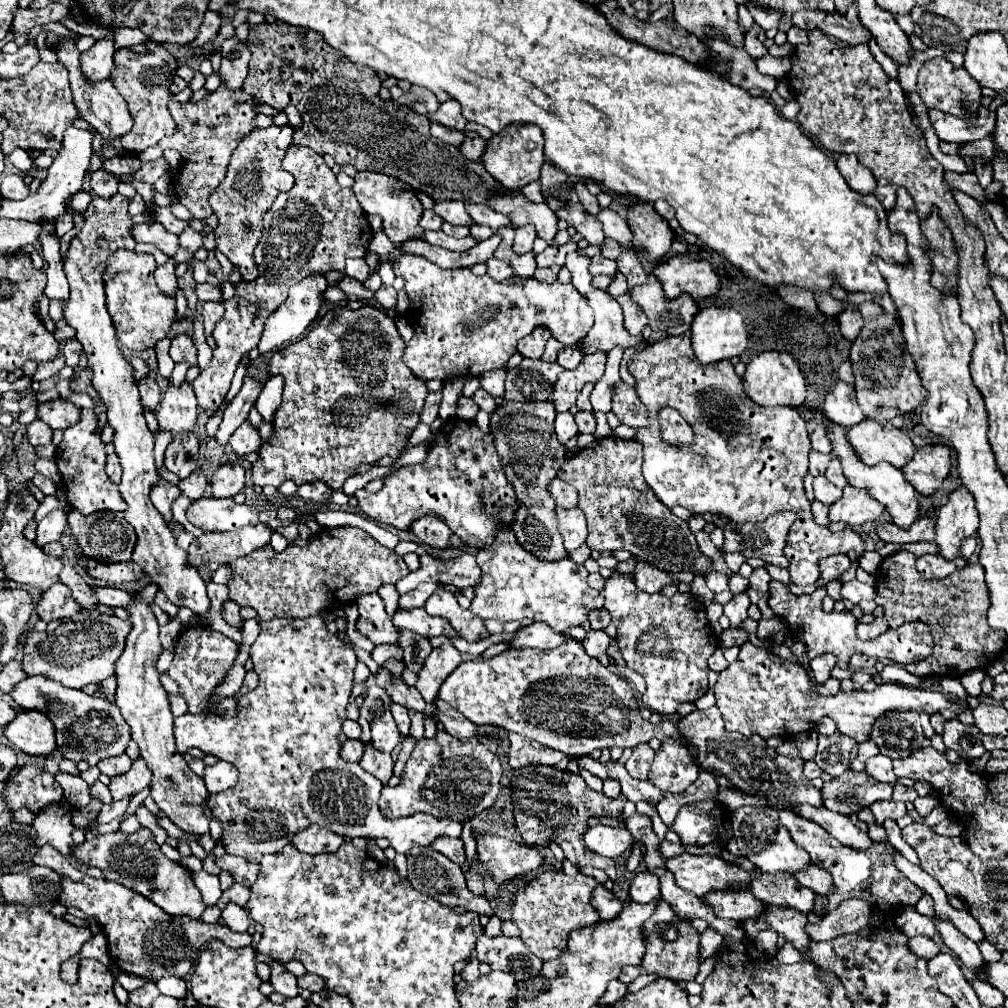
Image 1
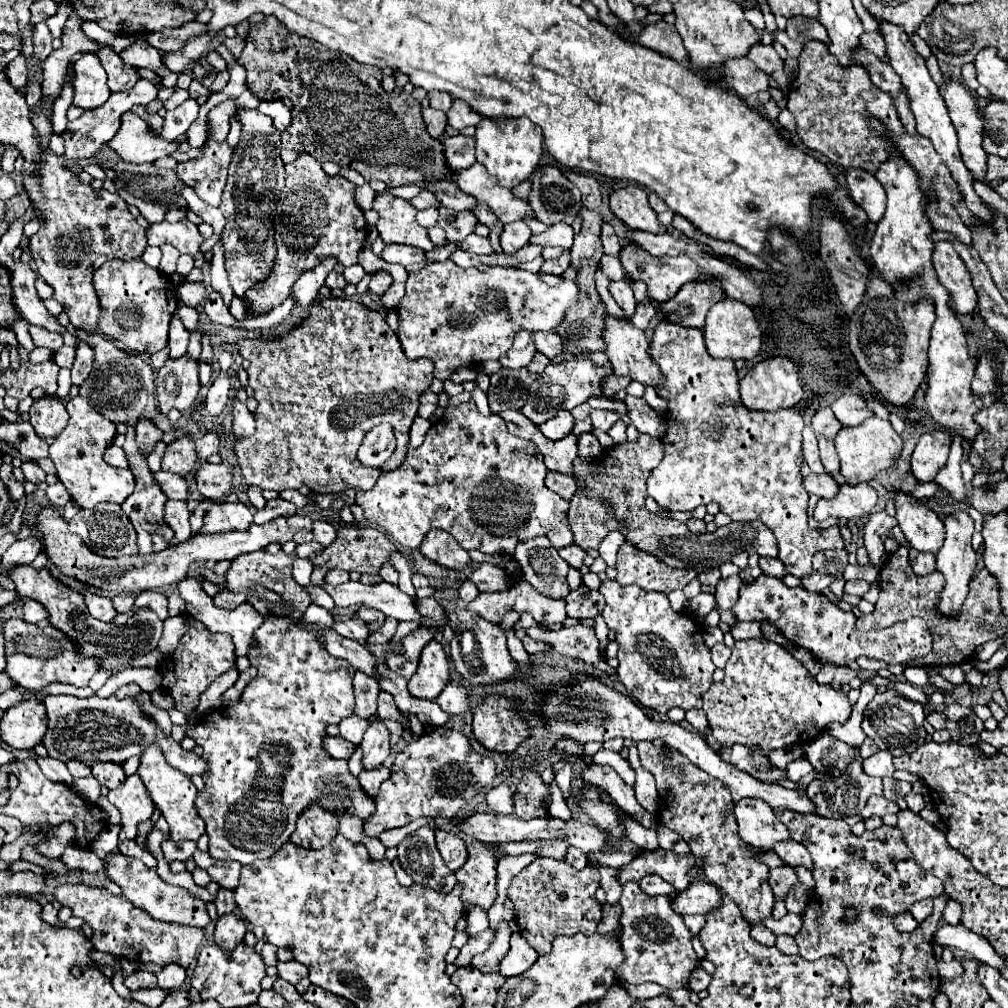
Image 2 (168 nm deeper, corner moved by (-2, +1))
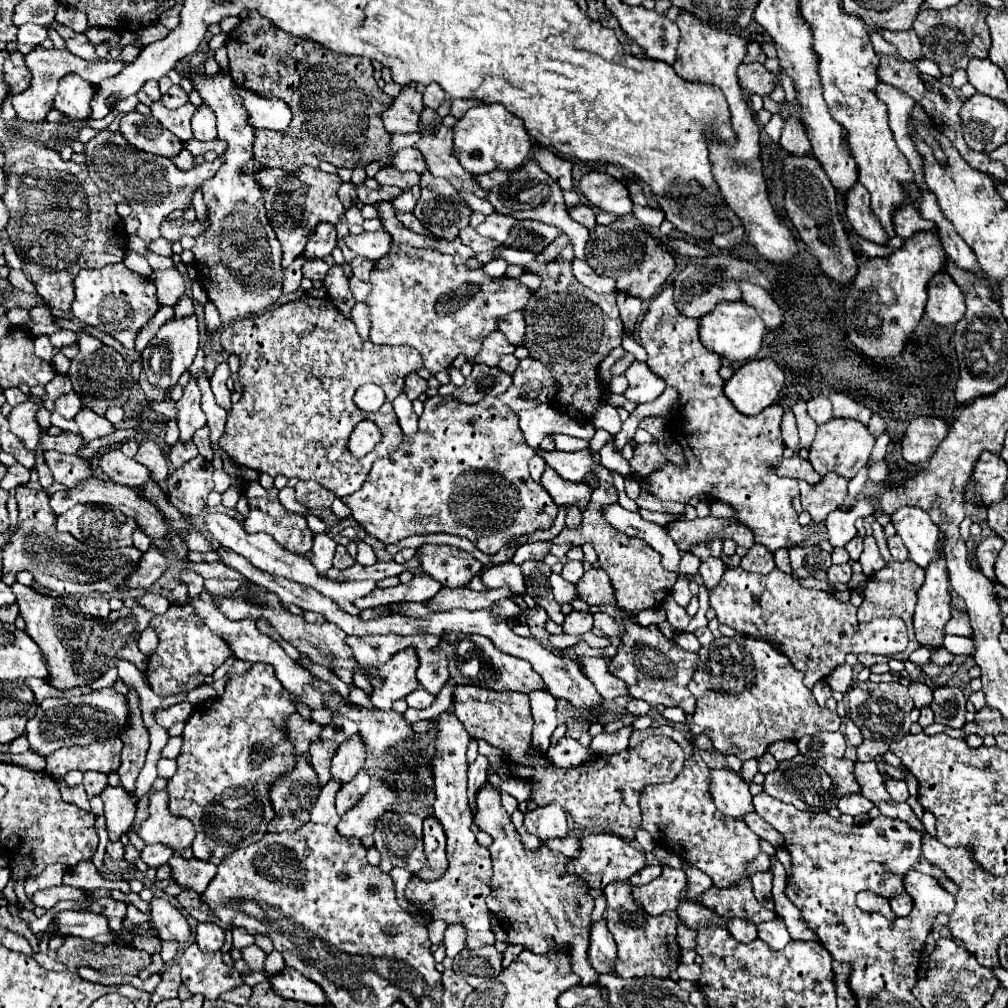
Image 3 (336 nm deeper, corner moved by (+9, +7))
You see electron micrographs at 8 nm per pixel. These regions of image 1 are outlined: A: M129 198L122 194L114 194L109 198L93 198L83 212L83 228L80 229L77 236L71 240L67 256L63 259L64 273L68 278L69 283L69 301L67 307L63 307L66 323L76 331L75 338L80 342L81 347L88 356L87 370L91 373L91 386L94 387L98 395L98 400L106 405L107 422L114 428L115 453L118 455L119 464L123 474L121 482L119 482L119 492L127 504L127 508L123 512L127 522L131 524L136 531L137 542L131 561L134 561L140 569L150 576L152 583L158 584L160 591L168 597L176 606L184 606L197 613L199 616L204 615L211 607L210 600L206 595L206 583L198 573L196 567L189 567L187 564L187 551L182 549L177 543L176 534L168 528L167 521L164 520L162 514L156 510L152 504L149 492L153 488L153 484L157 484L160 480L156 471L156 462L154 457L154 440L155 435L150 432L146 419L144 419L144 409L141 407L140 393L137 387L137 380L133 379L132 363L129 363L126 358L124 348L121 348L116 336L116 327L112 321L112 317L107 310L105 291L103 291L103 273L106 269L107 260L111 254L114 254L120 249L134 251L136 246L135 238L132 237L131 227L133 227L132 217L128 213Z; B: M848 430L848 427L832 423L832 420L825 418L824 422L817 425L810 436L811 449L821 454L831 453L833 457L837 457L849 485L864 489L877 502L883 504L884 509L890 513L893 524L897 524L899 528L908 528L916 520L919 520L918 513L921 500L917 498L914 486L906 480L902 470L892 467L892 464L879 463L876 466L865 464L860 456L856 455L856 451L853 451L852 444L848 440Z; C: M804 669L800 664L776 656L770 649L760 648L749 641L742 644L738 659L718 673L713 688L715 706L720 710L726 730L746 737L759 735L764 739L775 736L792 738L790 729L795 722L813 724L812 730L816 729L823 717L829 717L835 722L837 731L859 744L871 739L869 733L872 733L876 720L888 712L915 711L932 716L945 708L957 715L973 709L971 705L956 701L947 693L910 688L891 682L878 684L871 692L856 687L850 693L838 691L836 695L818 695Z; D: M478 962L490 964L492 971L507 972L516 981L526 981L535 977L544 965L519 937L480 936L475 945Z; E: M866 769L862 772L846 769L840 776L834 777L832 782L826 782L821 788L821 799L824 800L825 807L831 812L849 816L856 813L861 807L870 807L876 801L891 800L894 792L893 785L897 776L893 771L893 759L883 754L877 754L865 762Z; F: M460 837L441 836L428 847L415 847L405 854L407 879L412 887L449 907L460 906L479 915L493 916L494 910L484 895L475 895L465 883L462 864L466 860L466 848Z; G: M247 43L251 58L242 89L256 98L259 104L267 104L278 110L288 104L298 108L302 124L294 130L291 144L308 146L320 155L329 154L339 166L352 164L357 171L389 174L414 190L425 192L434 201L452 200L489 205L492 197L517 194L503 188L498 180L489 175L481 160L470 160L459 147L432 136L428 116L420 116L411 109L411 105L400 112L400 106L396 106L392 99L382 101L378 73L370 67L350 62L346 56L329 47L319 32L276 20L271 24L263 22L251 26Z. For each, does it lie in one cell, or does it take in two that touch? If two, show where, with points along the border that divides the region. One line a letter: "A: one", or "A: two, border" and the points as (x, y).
A: one
B: two, border (824, 422), (826, 436), (831, 444), (831, 452)
C: one
D: one
E: two, border (865, 771), (874, 779), (892, 785)
F: two, border (430, 846), (446, 855), (461, 865)
G: one

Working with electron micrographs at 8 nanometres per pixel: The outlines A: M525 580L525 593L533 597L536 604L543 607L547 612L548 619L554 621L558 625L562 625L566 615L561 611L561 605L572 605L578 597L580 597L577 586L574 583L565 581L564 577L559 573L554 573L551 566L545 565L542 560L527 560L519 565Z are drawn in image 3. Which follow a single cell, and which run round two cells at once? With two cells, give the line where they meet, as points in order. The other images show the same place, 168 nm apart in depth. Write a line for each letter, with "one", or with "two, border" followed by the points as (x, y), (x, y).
A: two, border (552, 572), (549, 584), (554, 600), (560, 606)

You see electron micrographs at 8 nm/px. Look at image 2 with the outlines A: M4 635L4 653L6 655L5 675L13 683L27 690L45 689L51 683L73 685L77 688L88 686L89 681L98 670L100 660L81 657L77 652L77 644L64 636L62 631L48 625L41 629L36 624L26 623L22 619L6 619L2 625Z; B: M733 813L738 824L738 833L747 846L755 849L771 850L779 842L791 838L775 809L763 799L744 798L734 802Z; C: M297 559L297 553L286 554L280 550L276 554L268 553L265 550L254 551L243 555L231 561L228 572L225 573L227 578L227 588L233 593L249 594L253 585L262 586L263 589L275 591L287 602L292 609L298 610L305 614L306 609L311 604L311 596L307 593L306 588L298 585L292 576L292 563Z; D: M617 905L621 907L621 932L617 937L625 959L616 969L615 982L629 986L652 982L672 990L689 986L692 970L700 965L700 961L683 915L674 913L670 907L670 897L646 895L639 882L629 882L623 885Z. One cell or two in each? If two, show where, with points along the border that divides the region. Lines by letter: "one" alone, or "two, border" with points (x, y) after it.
A: one
B: one
C: one
D: one

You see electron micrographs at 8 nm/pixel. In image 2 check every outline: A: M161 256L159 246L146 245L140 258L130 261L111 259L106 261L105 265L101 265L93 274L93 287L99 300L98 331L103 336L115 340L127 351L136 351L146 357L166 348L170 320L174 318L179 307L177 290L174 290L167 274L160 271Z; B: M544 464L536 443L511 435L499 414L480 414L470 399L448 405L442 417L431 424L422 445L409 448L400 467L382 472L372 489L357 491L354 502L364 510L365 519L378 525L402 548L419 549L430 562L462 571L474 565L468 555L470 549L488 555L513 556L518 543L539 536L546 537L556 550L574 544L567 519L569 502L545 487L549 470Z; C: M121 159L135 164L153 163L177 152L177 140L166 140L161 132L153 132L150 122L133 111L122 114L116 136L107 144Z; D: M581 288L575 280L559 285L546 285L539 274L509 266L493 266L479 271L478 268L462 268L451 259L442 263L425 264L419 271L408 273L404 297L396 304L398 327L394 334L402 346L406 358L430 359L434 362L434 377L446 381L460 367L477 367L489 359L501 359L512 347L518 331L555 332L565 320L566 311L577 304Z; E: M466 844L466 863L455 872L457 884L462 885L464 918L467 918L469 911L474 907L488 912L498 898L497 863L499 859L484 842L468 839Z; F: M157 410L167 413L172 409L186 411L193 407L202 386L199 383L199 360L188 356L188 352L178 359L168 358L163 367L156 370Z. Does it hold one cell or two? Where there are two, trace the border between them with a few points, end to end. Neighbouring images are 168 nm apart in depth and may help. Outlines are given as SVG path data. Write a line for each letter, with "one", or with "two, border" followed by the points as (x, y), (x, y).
A: two, border (138, 258), (145, 264), (158, 268)
B: two, border (419, 548), (423, 538), (433, 528), (440, 528), (445, 530), (467, 551)
C: one
D: one
E: one
F: one

